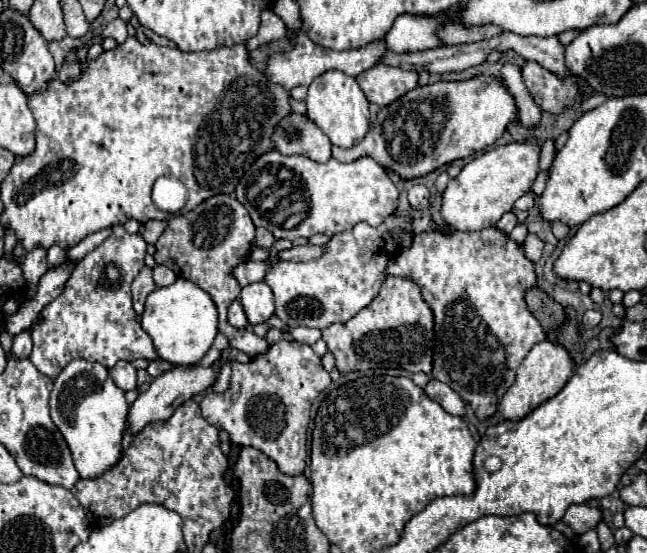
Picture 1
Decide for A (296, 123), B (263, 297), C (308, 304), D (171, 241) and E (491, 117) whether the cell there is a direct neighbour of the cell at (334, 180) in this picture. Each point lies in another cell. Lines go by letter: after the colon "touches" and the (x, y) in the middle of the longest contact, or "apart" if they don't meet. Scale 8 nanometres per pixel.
A: touches (301, 155)
B: apart
C: touches (363, 222)
D: touches (245, 209)
E: touches (358, 159)

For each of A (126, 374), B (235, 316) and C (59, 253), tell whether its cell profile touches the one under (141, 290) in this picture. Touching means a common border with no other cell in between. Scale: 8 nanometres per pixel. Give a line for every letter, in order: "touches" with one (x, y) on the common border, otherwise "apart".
A: apart
B: apart
C: apart

